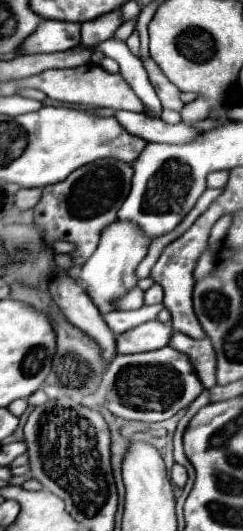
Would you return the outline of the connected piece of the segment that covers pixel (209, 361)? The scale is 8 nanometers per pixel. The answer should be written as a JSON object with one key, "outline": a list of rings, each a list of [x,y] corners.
{"outline":[[[174,333],[170,339],[170,347],[186,353],[192,359],[196,373],[206,389],[216,385],[216,353],[208,337],[192,339],[184,333]]]}

